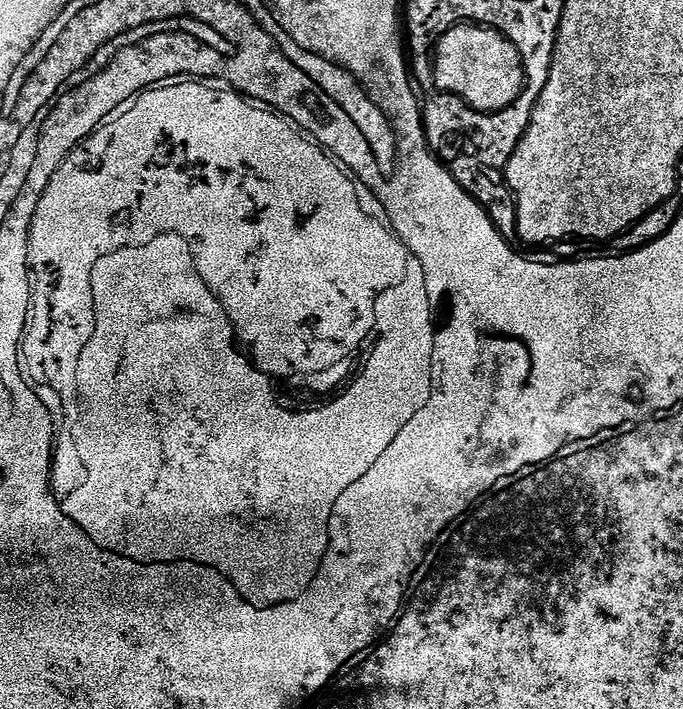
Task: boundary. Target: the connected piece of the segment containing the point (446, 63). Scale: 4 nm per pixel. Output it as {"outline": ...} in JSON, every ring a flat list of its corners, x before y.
{"outline":[[462,23,439,37,433,55,433,76,437,91,456,95,480,112,500,112,521,93,525,75,521,55,501,31]]}

